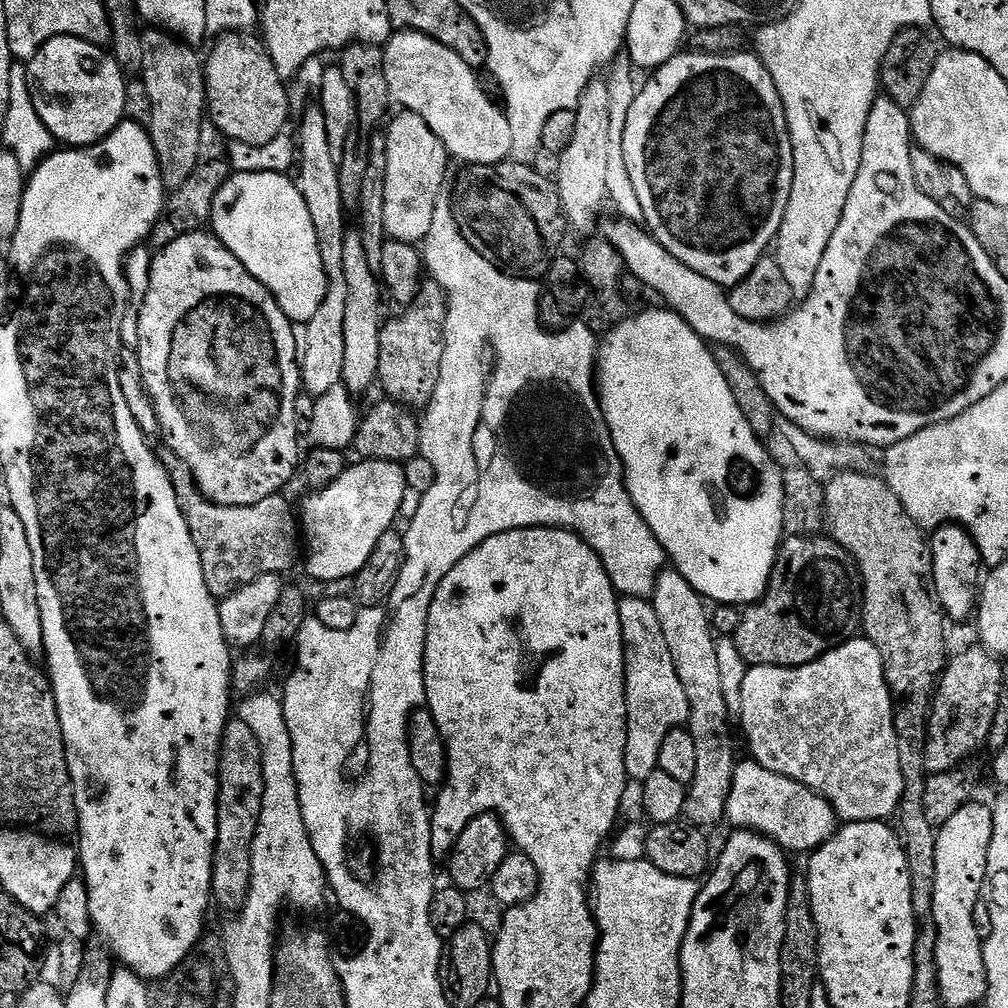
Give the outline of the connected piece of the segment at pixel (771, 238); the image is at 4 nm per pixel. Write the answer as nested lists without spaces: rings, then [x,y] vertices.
[[[688,50],[667,60],[662,67],[655,69],[648,81],[643,82],[637,91],[634,104],[630,107],[630,114],[626,119],[625,128],[625,160],[629,171],[629,180],[634,182],[634,193],[641,202],[643,223],[653,238],[678,262],[686,262],[690,270],[698,270],[702,278],[710,278],[710,282],[719,284],[725,290],[731,290],[741,284],[754,270],[758,261],[765,259],[764,252],[773,247],[778,230],[782,226],[782,218],[786,214],[786,202],[790,202],[790,190],[794,182],[794,154],[792,153],[792,139],[788,133],[788,123],[784,113],[784,103],[778,94],[778,86],[774,86],[774,78],[770,78],[770,70],[760,61],[759,56],[745,50],[735,52],[729,56],[708,56],[699,50]]]

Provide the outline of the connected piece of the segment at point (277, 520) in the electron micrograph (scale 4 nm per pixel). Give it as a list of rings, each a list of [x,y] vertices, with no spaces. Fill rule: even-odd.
[[[175,458],[163,461],[168,483],[178,498],[182,518],[190,526],[198,558],[202,558],[202,574],[210,594],[223,598],[234,594],[242,586],[263,576],[285,574],[302,556],[302,524],[298,512],[292,509],[284,494],[262,498],[250,506],[222,506],[207,500],[186,462]]]

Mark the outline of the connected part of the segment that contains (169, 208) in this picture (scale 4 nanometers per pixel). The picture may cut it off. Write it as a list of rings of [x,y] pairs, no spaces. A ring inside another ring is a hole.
[[[205,122],[198,134],[198,166],[194,166],[194,174],[182,182],[182,186],[175,189],[167,197],[166,207],[160,221],[152,227],[150,244],[153,249],[159,250],[170,246],[178,238],[191,232],[199,232],[209,227],[214,210],[214,198],[218,190],[233,175],[232,163],[228,161],[229,141],[210,122]],[[153,244],[153,245],[152,245]]]

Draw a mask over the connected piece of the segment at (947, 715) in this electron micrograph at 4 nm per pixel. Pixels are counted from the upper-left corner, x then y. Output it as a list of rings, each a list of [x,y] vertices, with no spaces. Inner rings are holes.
[[[983,647],[968,648],[956,657],[947,661],[944,674],[938,681],[932,702],[932,714],[928,718],[928,751],[924,757],[924,766],[929,773],[950,772],[959,769],[965,763],[967,756],[972,756],[981,747],[987,745],[988,735],[994,726],[994,718],[998,714],[1002,682],[1006,672],[999,659]]]

